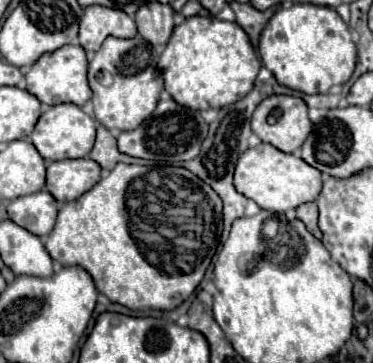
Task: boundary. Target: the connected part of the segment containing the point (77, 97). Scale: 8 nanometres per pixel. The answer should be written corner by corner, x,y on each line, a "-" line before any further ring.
64,45
54,53
44,53
26,73
26,91
46,105
74,103
82,107
92,97
92,91
86,81
86,65
86,53
80,45

